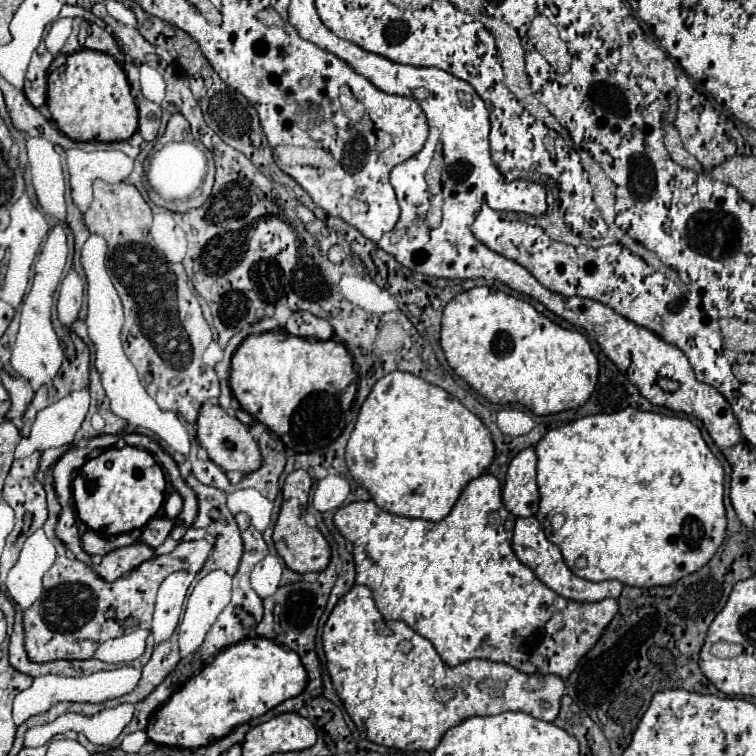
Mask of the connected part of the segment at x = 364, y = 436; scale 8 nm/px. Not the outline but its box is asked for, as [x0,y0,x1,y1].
[346,372,494,522]

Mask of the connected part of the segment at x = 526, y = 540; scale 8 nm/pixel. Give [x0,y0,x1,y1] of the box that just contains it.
[512,516,622,602]

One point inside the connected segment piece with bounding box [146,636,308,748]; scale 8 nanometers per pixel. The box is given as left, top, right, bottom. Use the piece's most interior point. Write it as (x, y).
(243, 682)

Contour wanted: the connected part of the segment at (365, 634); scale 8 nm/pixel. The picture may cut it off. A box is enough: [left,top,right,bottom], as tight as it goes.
[322,586,564,752]

